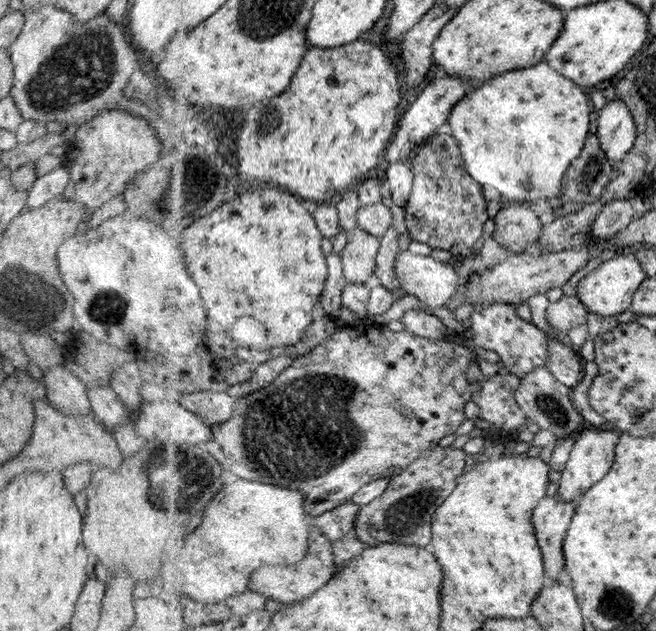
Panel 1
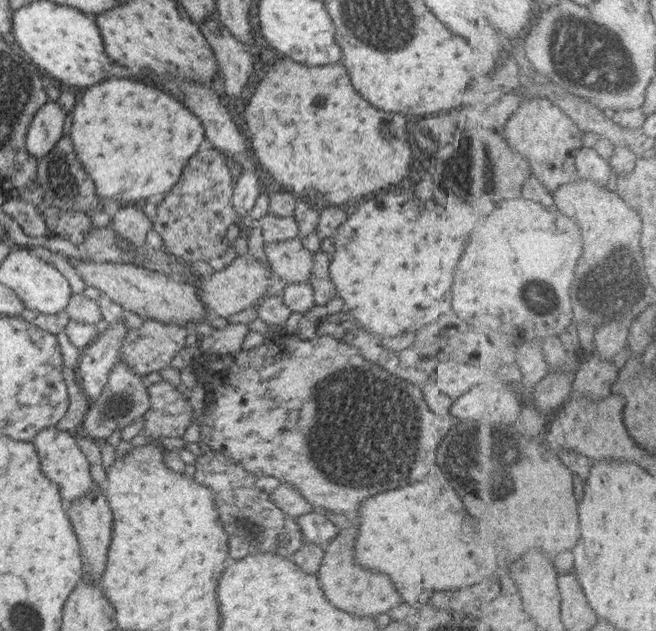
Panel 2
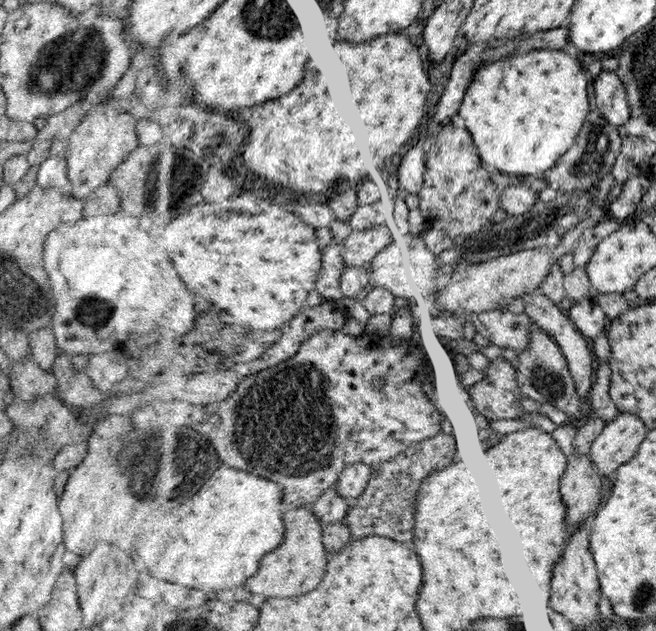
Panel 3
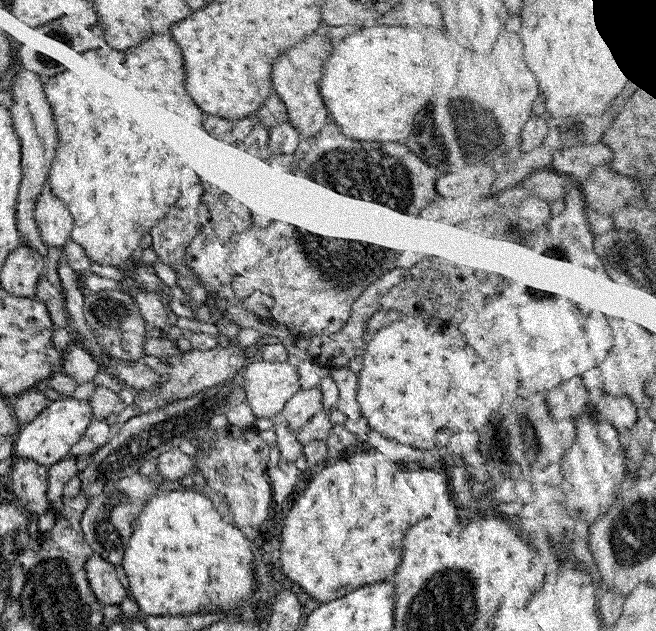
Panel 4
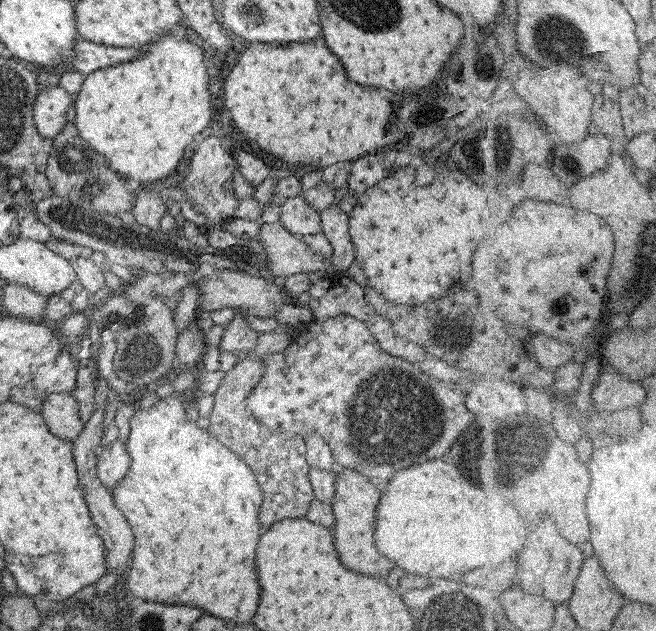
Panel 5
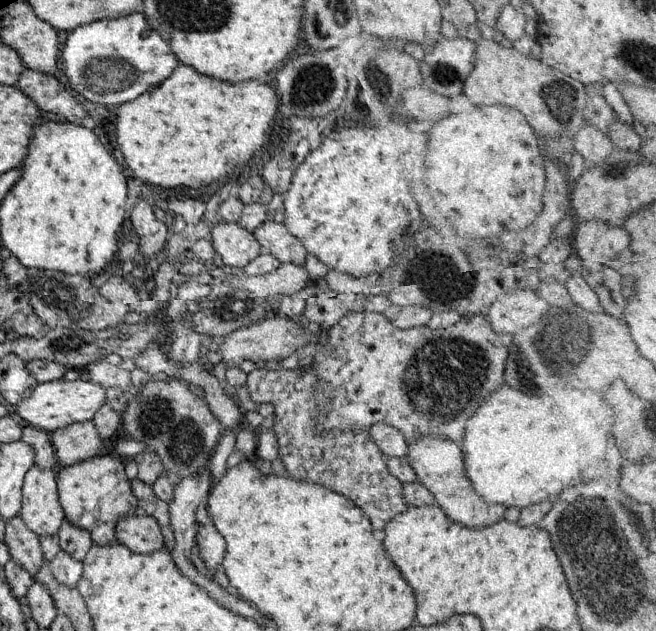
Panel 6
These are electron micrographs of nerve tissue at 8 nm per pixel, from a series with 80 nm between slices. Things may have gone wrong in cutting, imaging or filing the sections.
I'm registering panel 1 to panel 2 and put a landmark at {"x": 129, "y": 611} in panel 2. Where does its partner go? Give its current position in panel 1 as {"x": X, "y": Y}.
{"x": 514, "y": 591}

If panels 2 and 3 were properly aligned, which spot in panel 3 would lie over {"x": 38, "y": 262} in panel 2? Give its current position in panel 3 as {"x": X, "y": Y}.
{"x": 620, "y": 240}

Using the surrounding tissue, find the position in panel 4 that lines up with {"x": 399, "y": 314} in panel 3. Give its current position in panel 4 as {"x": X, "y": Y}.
{"x": 249, "y": 347}

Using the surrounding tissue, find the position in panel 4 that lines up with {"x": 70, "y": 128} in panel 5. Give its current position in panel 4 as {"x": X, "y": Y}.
{"x": 121, "y": 567}

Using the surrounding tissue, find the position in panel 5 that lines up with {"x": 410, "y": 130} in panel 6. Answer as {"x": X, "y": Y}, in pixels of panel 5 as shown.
{"x": 508, "y": 192}

